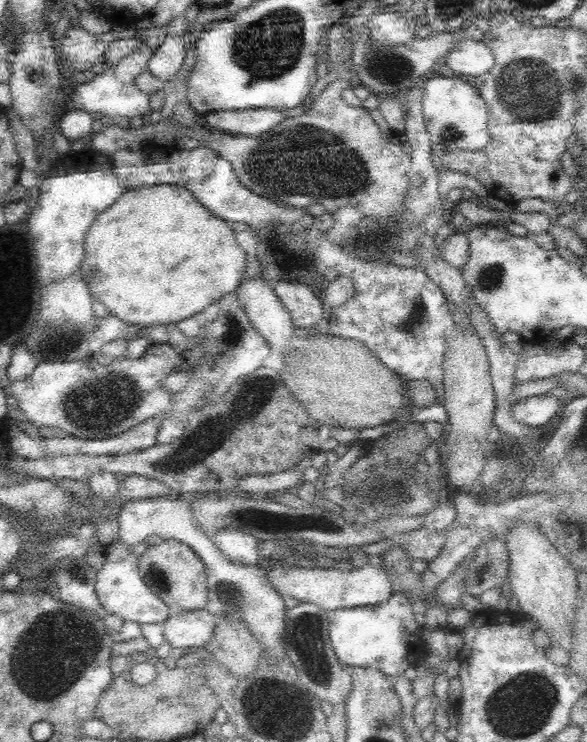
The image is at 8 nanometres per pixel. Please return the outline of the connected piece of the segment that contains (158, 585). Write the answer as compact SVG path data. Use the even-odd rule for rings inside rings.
M174 538L164 540L154 546L149 545L139 558L140 575L144 582L170 608L172 614L179 611L191 611L206 608L208 600L207 573L204 562L196 555L193 548L178 542Z

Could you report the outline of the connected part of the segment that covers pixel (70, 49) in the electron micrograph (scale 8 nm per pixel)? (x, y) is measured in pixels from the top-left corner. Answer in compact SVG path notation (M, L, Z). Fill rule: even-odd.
M71 25L63 39L58 42L62 62L66 63L73 73L91 70L102 61L106 46L114 42L114 32L92 34L81 25Z

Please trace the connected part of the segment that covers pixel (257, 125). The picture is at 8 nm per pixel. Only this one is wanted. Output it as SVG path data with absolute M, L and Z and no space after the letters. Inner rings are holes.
M248 108L248 112L212 111L203 117L210 126L230 135L260 136L272 130L284 116L284 111L278 109Z

